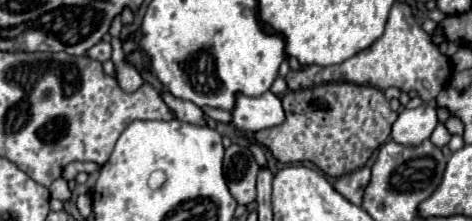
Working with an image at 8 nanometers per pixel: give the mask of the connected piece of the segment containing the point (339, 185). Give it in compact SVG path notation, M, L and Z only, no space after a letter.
M361 167L361 169L353 171L353 173L347 173L347 175L339 177L335 181L335 191L341 193L347 201L351 201L355 205L361 205L363 191L365 191L365 185L369 183L369 177L371 177L371 169Z

